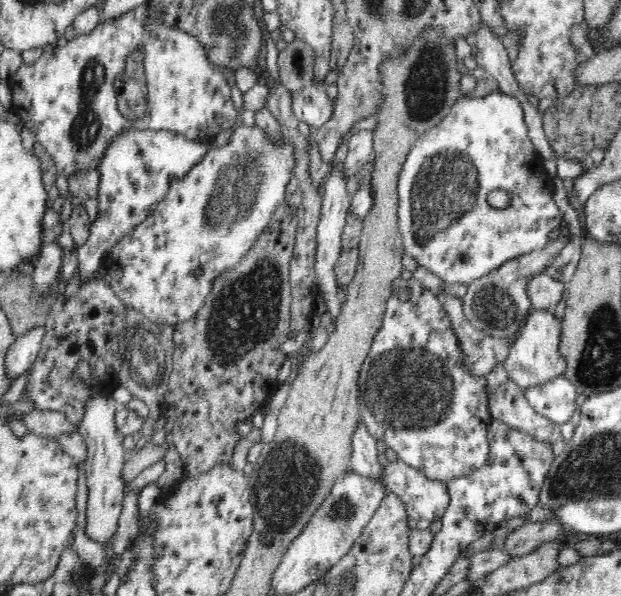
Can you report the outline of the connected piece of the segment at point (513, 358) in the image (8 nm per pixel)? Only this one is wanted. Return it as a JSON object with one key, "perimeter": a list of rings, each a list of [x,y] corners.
{"perimeter":[[[532,309],[526,317],[519,334],[510,343],[509,353],[505,357],[503,367],[508,378],[518,387],[526,390],[533,386],[546,384],[548,381],[562,377],[566,372],[566,357],[560,352],[562,341],[562,321],[550,309]]]}

